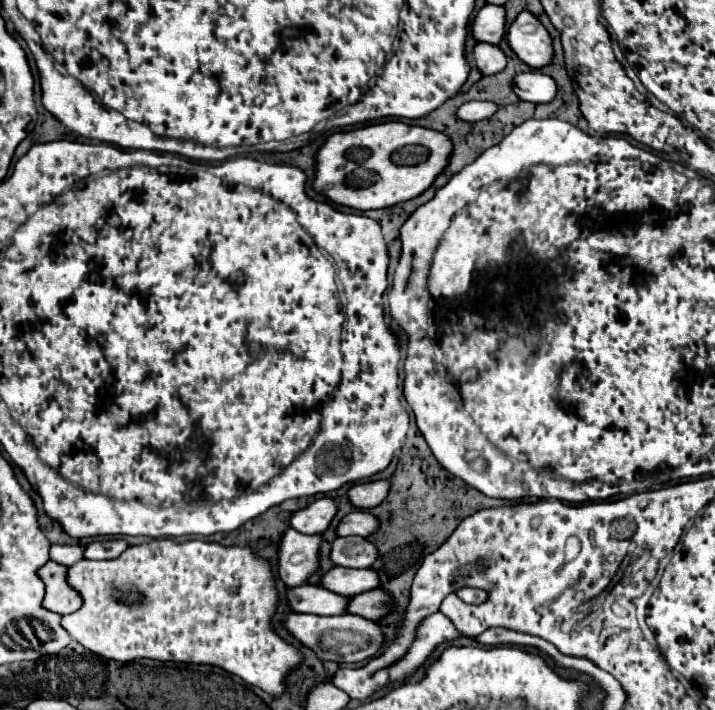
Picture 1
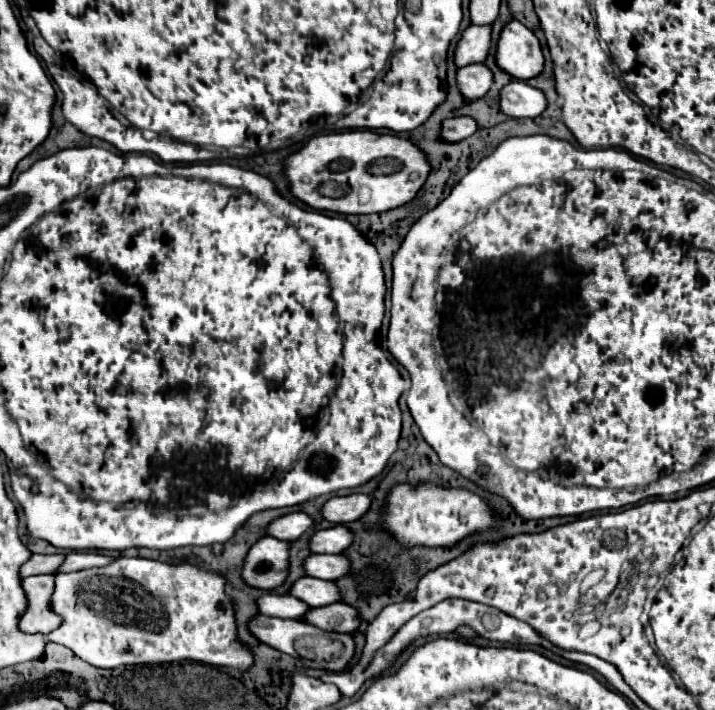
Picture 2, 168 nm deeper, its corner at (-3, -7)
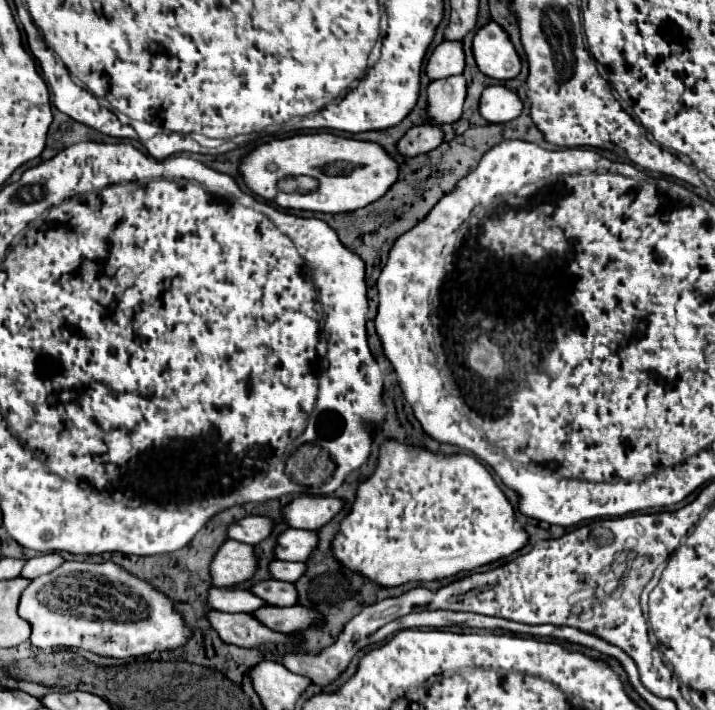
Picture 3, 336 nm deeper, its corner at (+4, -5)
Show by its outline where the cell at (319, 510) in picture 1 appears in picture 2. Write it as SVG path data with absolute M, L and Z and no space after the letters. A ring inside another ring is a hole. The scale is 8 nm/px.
M292 512L292 514L286 514L286 516L278 518L278 520L274 520L268 526L268 534L274 536L274 538L278 538L278 540L294 542L302 534L306 534L312 526L314 526L312 516L308 516L304 512Z

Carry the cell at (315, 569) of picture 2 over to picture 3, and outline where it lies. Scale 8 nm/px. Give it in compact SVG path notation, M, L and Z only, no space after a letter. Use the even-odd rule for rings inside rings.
M273 560L269 564L269 574L273 580L281 580L281 582L295 582L297 578L301 578L301 574L305 572L305 564L301 562L281 562L281 560Z

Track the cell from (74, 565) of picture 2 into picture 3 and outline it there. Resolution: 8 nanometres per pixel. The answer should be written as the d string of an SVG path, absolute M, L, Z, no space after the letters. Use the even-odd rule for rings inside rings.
M43 554L43 556L35 556L35 558L31 558L31 560L25 562L25 566L23 566L23 570L21 570L21 576L33 580L33 578L45 574L45 572L55 570L55 568L61 566L61 564L63 564L63 558L61 558L59 554Z

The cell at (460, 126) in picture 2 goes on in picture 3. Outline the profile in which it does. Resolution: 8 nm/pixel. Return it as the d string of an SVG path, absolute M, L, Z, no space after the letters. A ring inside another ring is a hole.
M421 124L421 126L409 128L403 134L403 138L397 142L397 150L399 150L401 156L415 158L415 156L421 156L421 154L427 154L427 152L435 150L441 142L443 142L441 128Z

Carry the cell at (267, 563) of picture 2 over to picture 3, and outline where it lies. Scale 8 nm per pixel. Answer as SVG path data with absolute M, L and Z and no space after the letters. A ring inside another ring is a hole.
M225 540L219 546L217 554L213 556L209 576L213 586L223 588L249 580L255 568L257 568L257 558L253 554L253 546L235 540Z

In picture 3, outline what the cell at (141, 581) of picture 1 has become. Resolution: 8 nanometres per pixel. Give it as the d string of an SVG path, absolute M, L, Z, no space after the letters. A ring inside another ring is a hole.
M63 562L61 568L55 568L53 572L37 576L29 582L29 586L21 592L17 614L21 614L21 618L25 618L31 624L29 642L37 648L67 646L67 648L85 648L95 654L111 658L129 658L157 650L173 650L183 646L191 638L191 630L183 624L183 618L173 608L173 602L165 594L157 592L151 584L139 580L133 574L127 574L115 562L103 562L103 564ZM61 576L67 576L65 580L69 582L67 588L63 586L61 592L57 592L57 578Z

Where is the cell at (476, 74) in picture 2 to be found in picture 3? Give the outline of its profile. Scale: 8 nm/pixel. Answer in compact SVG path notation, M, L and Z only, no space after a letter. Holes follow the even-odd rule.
M461 74L431 82L427 86L427 120L429 120L429 124L443 126L443 124L457 122L461 118L465 90L467 90L467 84Z

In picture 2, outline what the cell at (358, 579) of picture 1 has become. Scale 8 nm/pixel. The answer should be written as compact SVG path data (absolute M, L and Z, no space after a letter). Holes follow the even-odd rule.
M304 576L300 578L292 590L292 596L304 600L308 606L312 608L320 608L320 606L328 606L340 600L340 588L336 588L334 582L328 580L316 580L312 576Z

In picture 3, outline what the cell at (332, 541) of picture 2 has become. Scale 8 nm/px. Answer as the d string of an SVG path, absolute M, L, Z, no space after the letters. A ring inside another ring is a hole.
M289 528L277 536L277 546L273 550L273 556L277 560L305 562L315 546L317 546L317 534L315 532Z

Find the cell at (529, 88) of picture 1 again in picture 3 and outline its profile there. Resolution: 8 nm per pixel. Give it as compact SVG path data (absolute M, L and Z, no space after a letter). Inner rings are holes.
M489 86L483 94L481 94L481 102L479 102L479 114L495 124L495 122L509 122L513 118L517 118L523 110L523 104L519 100L517 94L513 94L511 90L507 90L505 86Z

